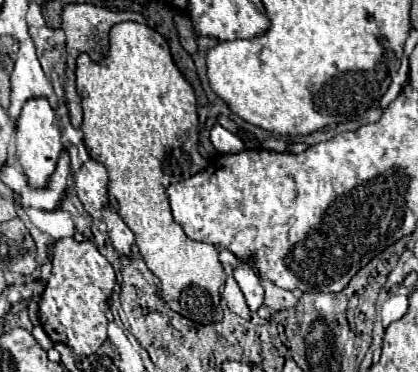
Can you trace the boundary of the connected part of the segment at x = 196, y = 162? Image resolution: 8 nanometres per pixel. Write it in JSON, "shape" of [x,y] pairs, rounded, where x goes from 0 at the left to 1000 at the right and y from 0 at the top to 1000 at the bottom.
{"shape":[[[282,62],[263,78],[263,142],[244,169],[220,169],[206,148],[187,153],[187,250],[201,293],[201,390],[215,422],[258,454],[258,535],[282,559],[297,599],[325,632],[325,659],[354,723],[383,750],[383,793],[426,847],[502,874],[531,863],[526,777],[541,755],[512,659],[450,642],[426,599],[416,599],[397,503],[416,476],[455,476],[493,449],[474,411],[474,301],[464,239],[421,180],[402,110],[340,62]]]}

